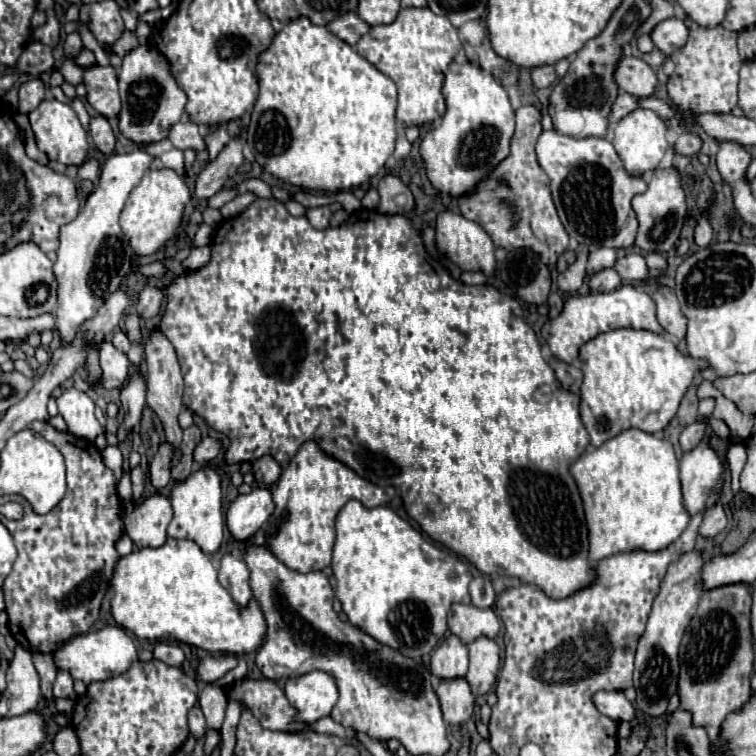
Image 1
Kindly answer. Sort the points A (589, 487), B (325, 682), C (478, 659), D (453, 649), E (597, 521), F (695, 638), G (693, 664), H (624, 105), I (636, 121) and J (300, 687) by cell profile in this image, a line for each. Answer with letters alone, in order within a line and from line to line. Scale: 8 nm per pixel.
A E
B J
C
D
F G
H
I

